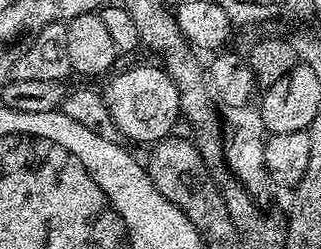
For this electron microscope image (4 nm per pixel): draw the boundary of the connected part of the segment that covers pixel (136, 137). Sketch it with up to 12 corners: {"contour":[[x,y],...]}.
{"contour":[[165,69],[115,72],[108,115],[130,141],[163,141],[180,121]]}

